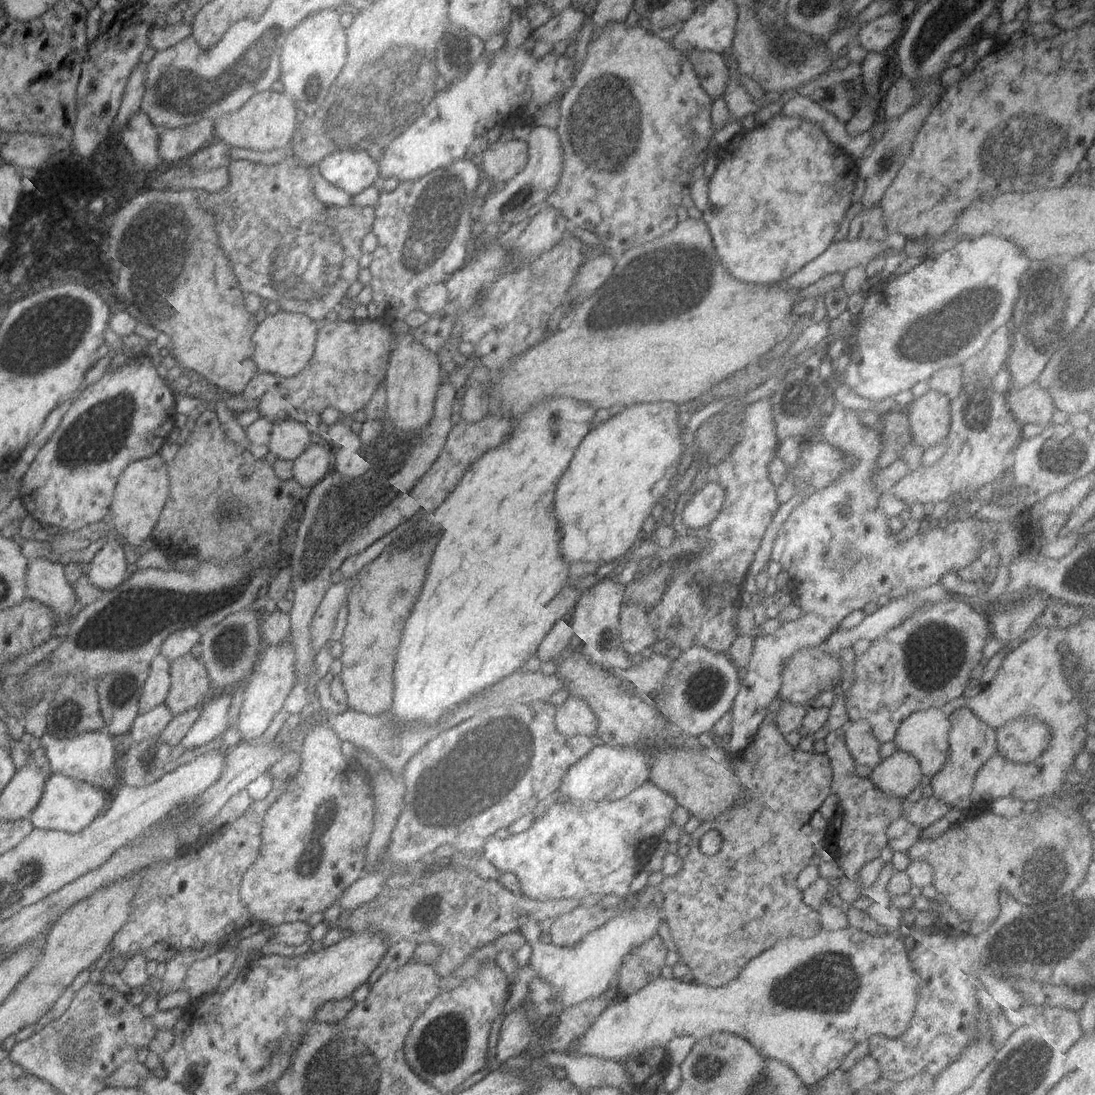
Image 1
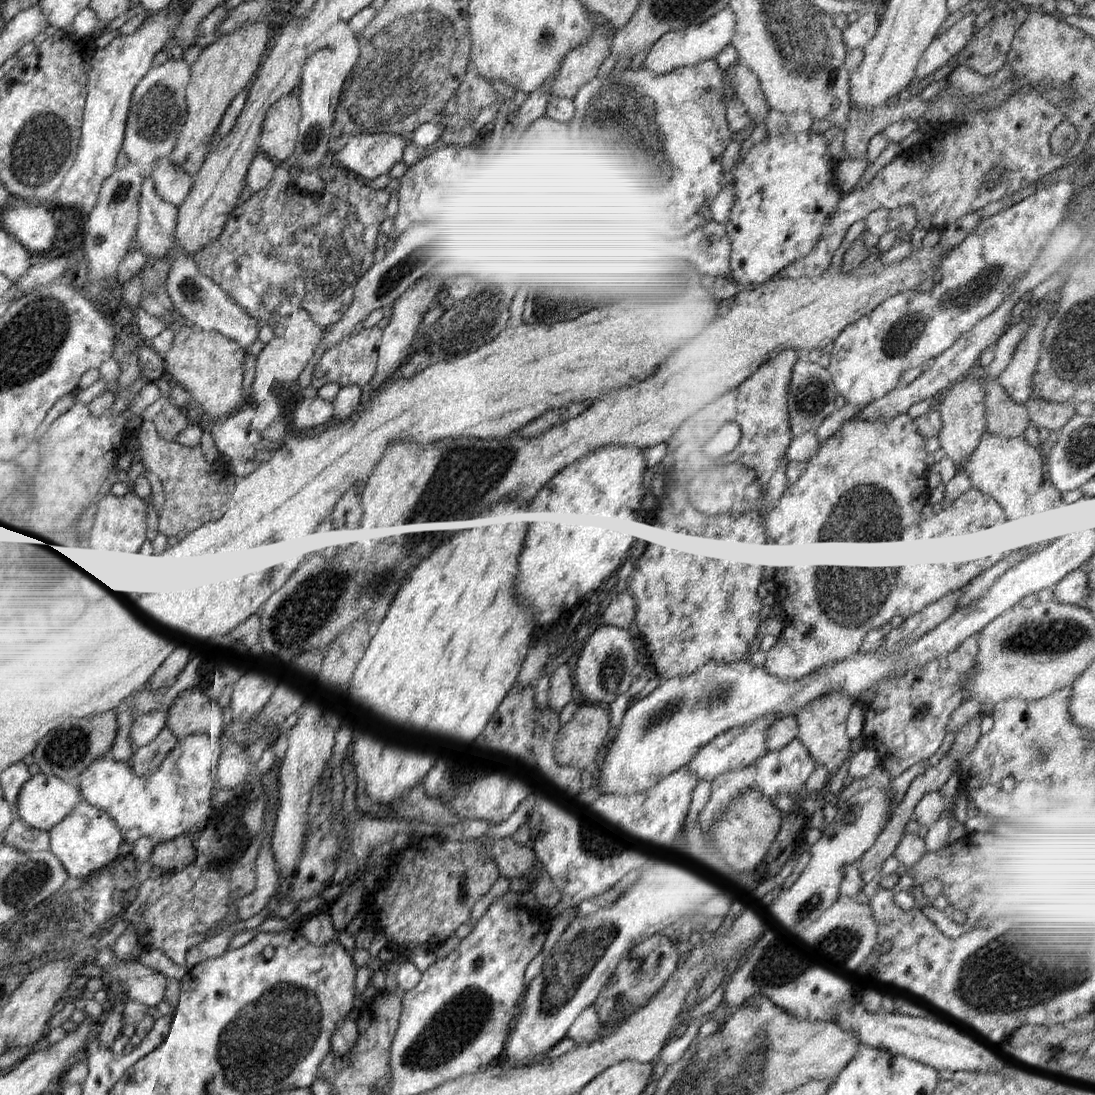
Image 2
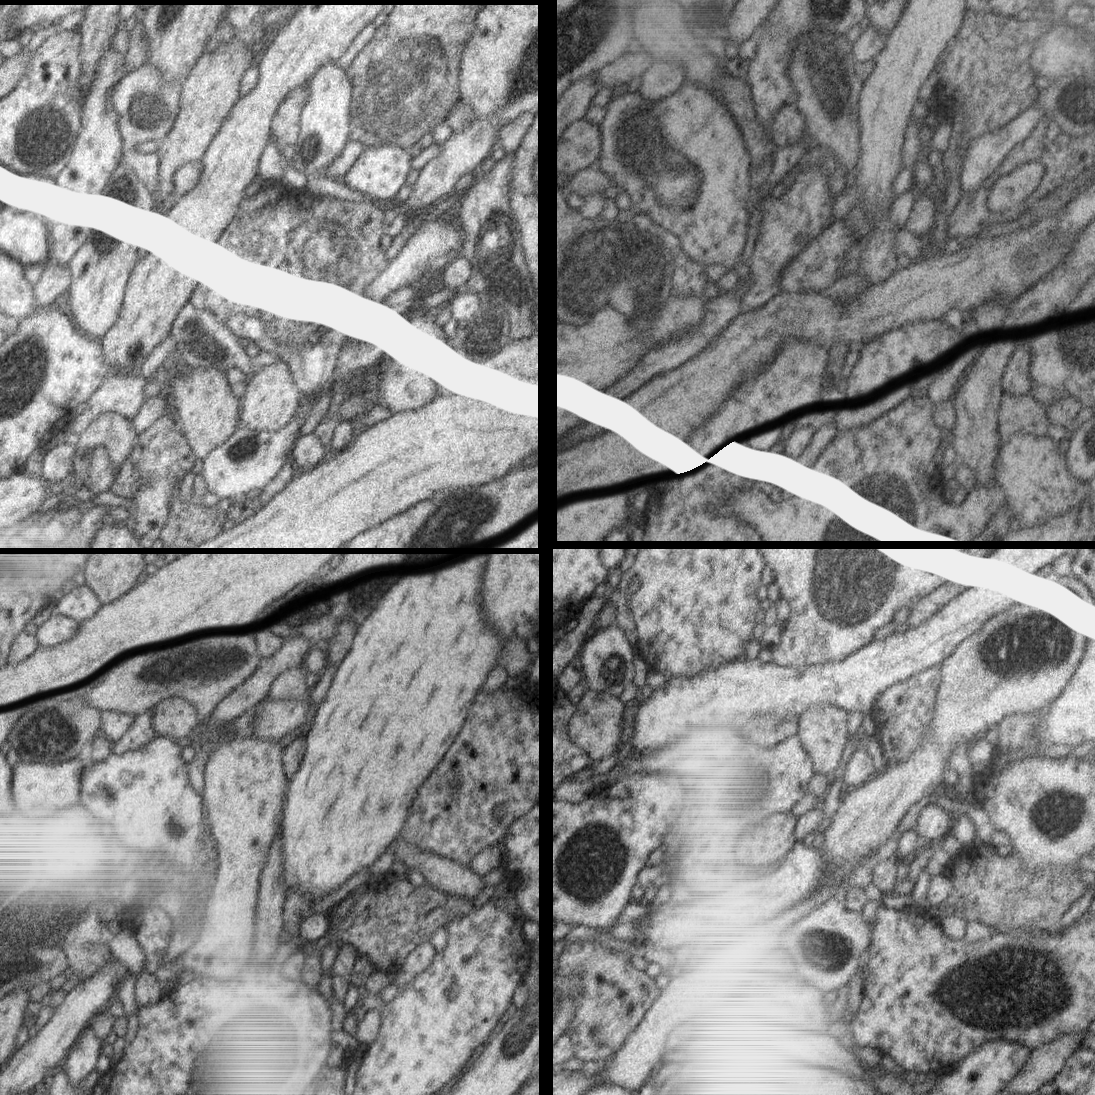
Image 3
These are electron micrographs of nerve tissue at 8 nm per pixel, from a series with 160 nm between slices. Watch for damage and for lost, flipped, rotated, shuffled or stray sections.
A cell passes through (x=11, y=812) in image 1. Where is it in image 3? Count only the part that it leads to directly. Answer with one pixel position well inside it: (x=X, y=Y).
(x=38, y=791)

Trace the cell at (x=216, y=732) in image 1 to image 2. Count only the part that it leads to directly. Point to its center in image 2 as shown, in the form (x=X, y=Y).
(x=173, y=800)

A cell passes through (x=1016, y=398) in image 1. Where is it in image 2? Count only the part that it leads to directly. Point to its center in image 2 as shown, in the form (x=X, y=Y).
(x=1053, y=416)

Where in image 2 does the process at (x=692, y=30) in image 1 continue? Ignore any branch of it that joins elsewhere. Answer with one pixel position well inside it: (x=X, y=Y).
(x=678, y=48)

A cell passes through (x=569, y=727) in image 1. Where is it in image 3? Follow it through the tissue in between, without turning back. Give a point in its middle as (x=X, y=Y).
(x=596, y=728)

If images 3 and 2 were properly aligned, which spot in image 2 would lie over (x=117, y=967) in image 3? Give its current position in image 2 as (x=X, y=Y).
(x=138, y=969)

